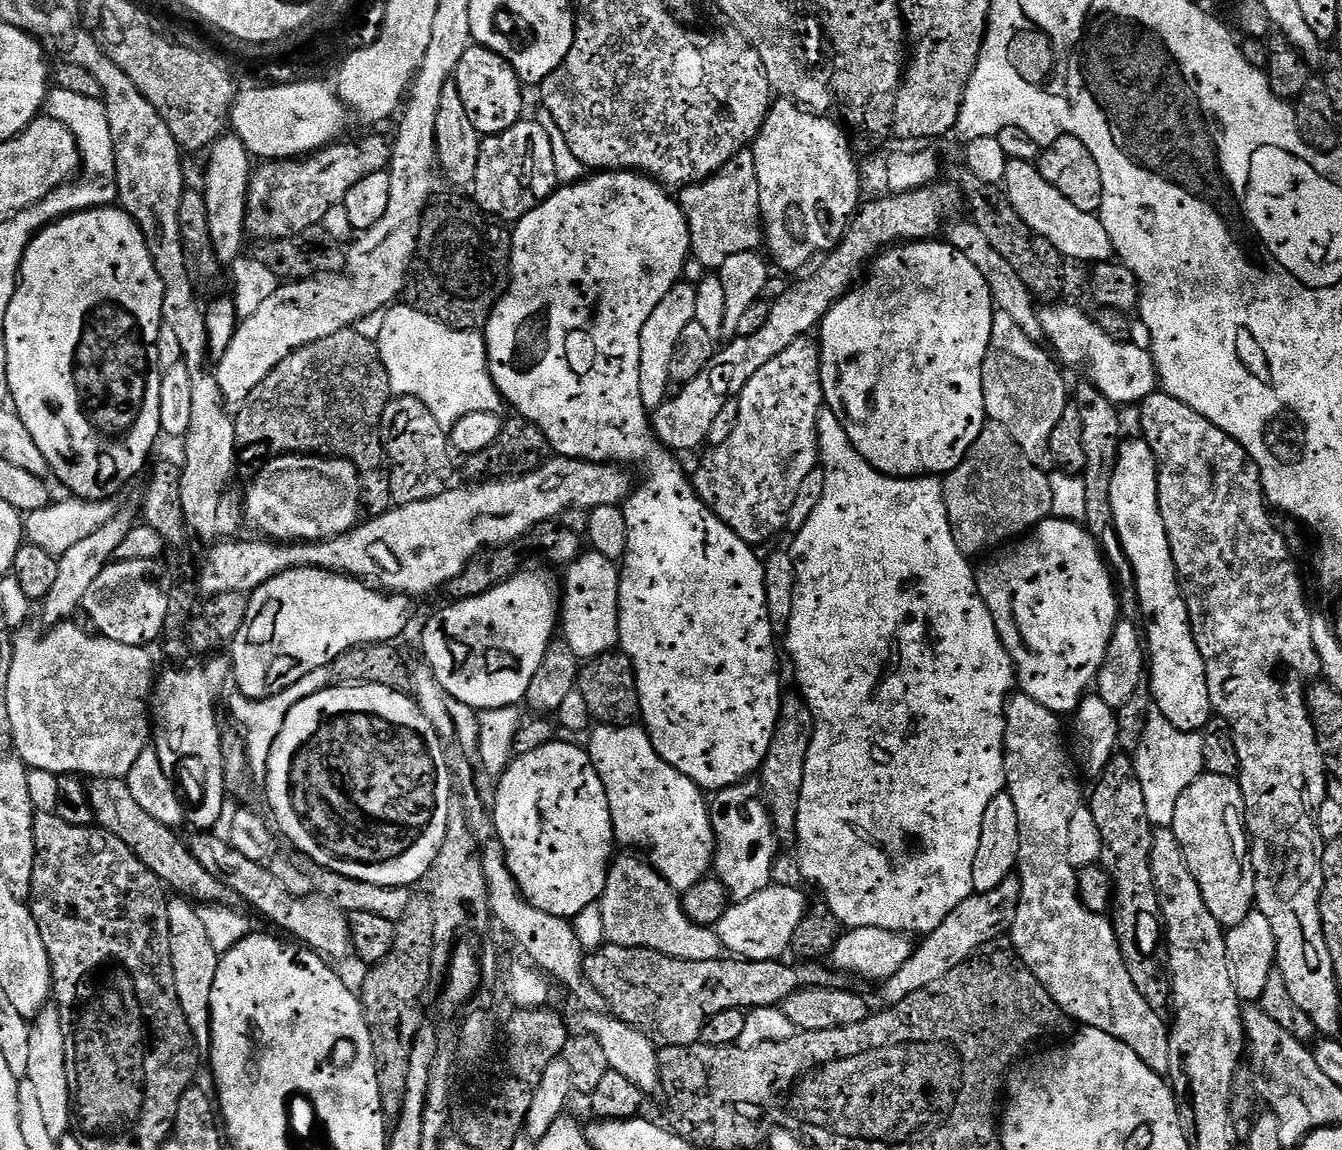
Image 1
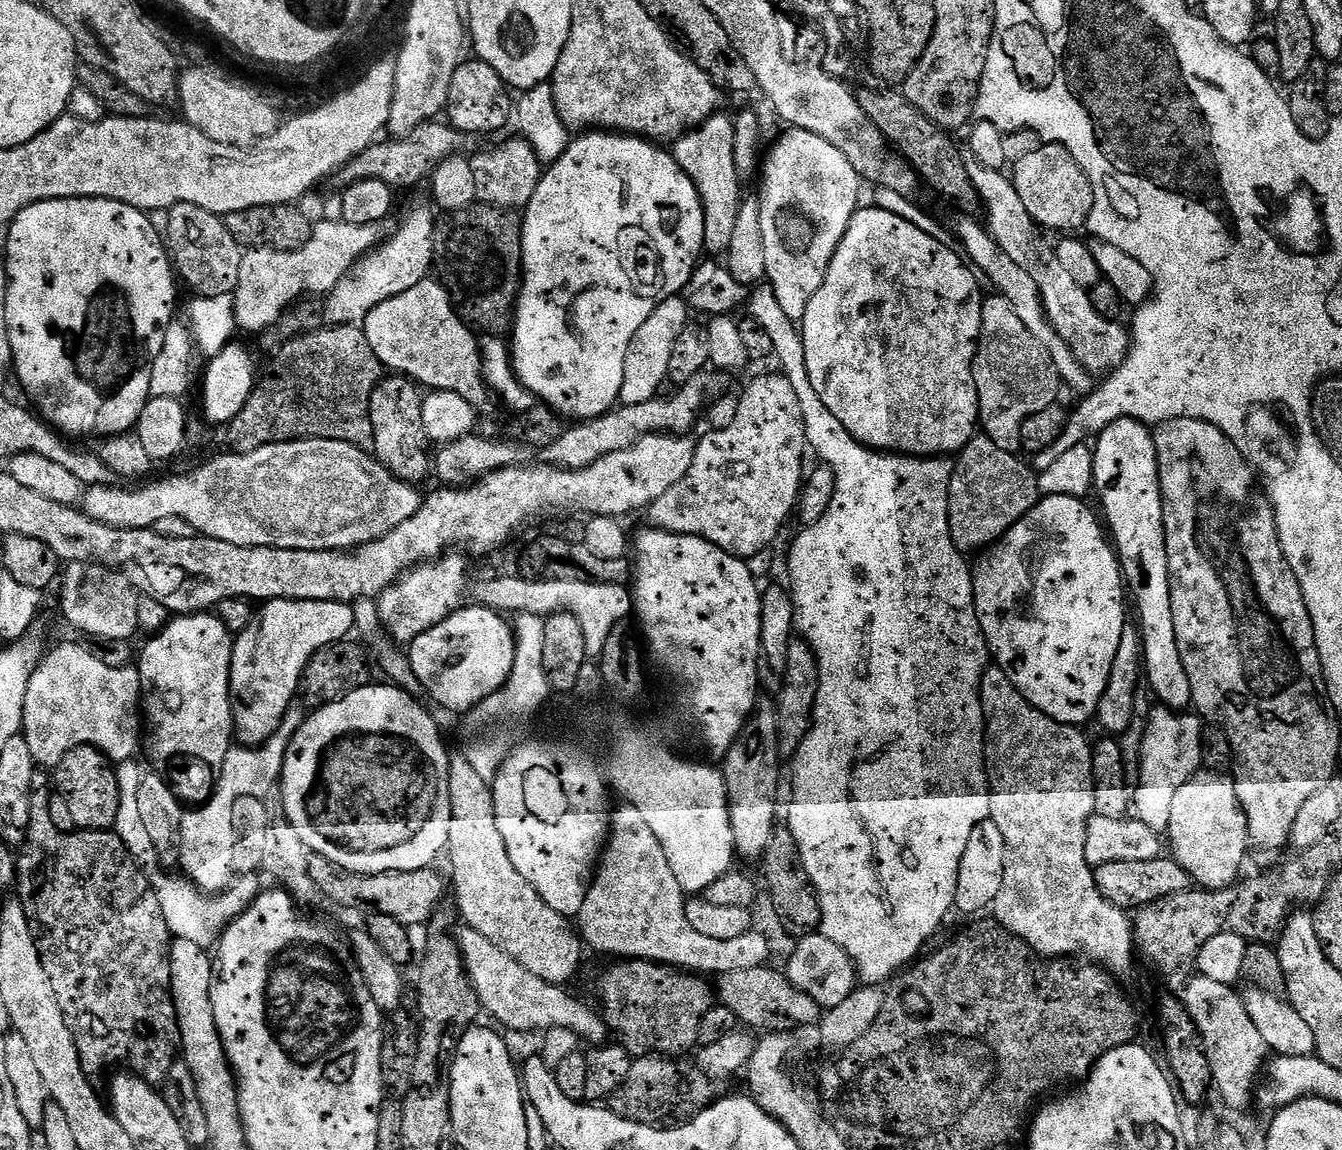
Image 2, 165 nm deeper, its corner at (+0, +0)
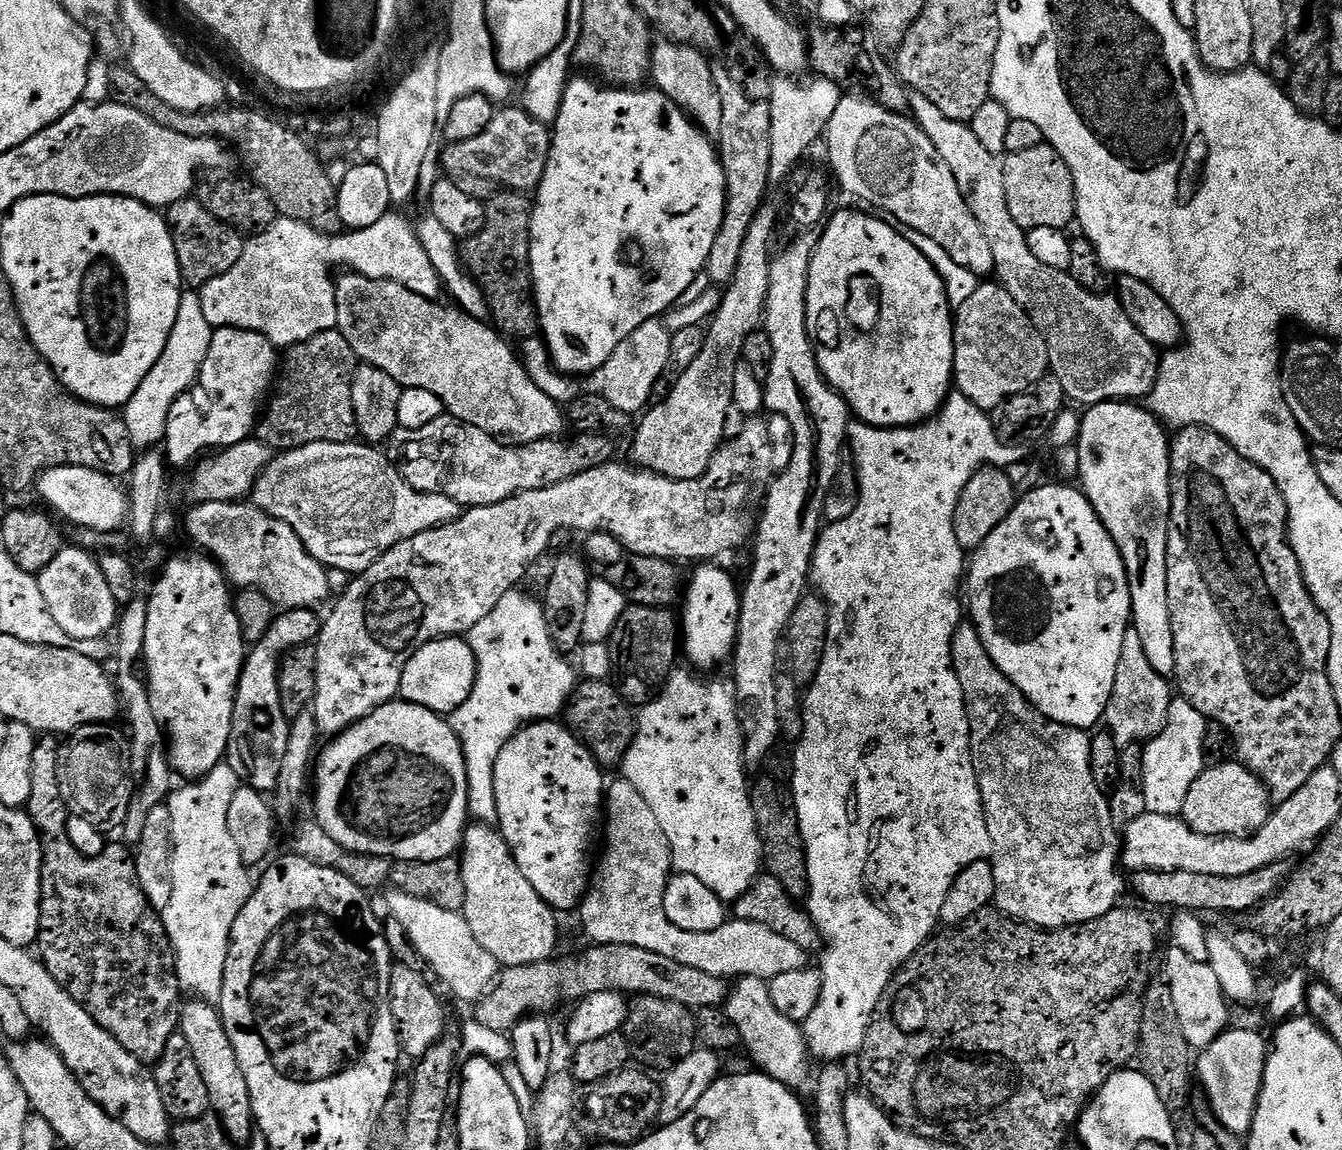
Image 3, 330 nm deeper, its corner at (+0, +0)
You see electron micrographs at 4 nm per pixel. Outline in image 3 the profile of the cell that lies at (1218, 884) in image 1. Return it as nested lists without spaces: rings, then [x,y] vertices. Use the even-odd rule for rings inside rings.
[[[1239,762],[1214,764],[1190,786],[1182,818],[1198,834],[1207,836],[1253,836],[1268,821],[1270,793],[1263,780]]]

